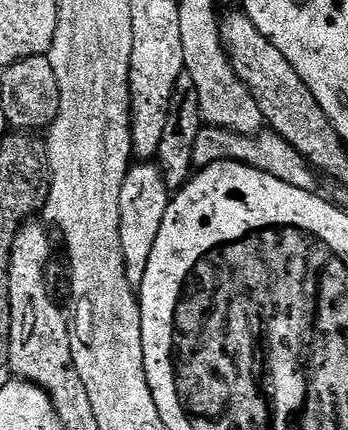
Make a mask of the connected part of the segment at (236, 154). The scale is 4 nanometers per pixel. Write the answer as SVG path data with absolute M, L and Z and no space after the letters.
M201 127L198 142L194 144L194 165L197 169L210 166L214 162L233 160L239 164L250 166L254 170L262 170L270 174L274 180L286 182L289 188L297 188L306 194L316 194L321 190L320 180L316 168L308 163L306 157L294 150L286 138L271 130L261 130L254 136L243 136L234 130L225 128Z

